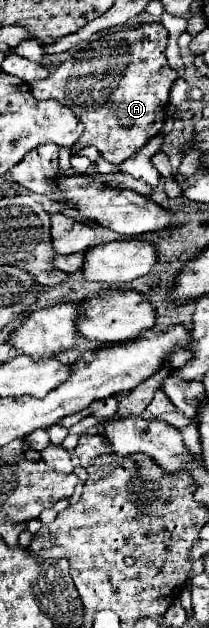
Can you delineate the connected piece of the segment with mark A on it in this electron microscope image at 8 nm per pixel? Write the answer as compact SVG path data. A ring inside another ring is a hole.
M163 24L125 28L121 30L121 38L125 38L125 70L121 70L121 78L117 78L117 82L109 82L109 98L105 98L105 102L97 102L97 106L81 106L81 102L73 102L73 98L69 98L71 110L85 124L85 132L73 148L81 150L85 146L95 146L103 158L113 164L121 164L149 138L161 132L169 104L169 90L177 80L177 72L169 68L165 58L167 30Z

